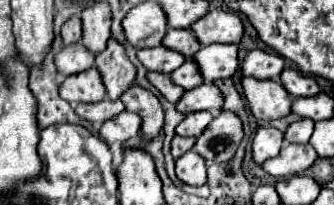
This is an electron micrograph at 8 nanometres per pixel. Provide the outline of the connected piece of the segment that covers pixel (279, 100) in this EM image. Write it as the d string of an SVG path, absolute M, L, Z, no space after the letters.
M243 77L241 91L249 105L249 111L259 121L273 121L291 113L291 95L279 81Z

